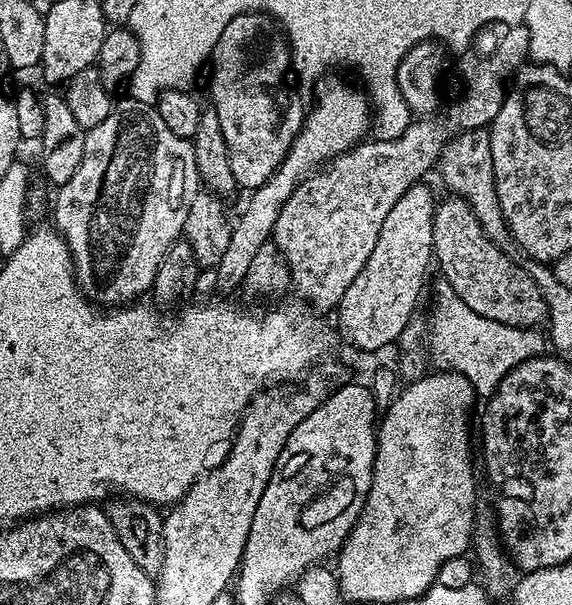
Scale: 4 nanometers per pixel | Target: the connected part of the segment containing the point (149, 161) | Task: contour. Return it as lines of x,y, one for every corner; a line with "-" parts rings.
125,98
125,103
117,102
113,106
112,112
94,129
90,129
84,136
84,156
82,165
78,165
78,173
66,181
56,192
56,223
55,230
59,231
60,236
66,241
66,245
72,254
72,270
76,273
76,284
80,286
80,291
87,299
91,299
97,305
128,305
143,293
151,292
152,282
158,273
158,264
166,254
166,249
176,239
181,238
186,221
186,213
190,213
190,201
202,190
200,174
194,165
194,149
189,140
177,137
165,123
162,117
158,117
155,106
140,103
134,98

